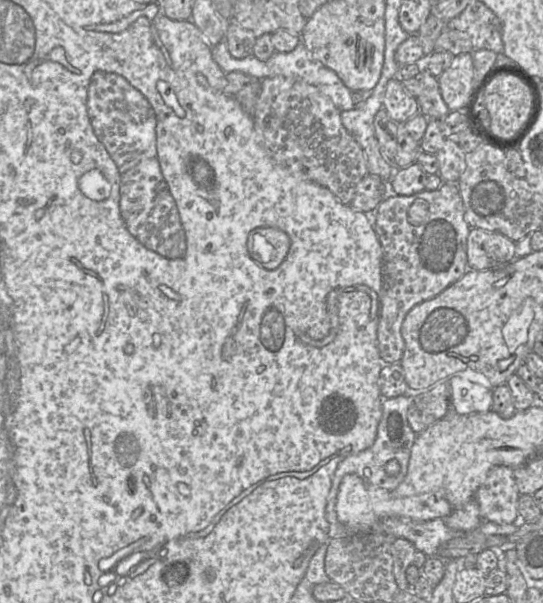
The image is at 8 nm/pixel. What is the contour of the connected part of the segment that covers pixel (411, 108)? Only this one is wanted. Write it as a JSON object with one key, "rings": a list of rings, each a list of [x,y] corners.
{"rings":[[[397,78],[391,79],[386,84],[382,108],[398,123],[404,123],[420,113],[417,99],[407,91],[403,82]]]}

